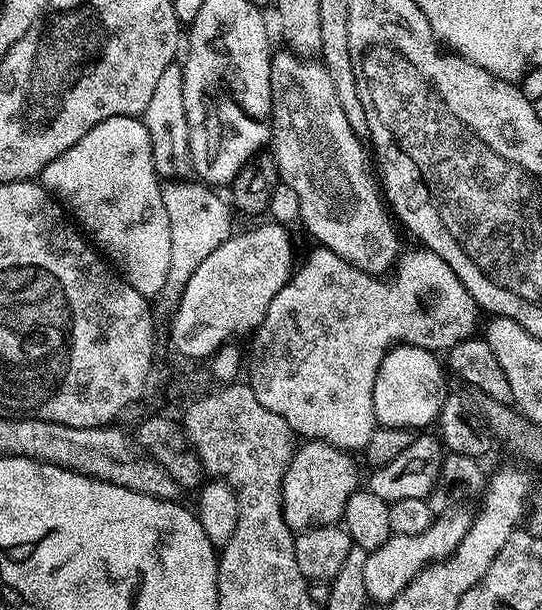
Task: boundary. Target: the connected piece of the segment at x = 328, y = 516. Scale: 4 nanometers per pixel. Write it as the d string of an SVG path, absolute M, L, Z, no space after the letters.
M306 440L295 449L282 481L282 515L290 530L301 532L342 522L348 496L360 486L358 466L350 458L353 457L347 451L338 450L327 442Z

